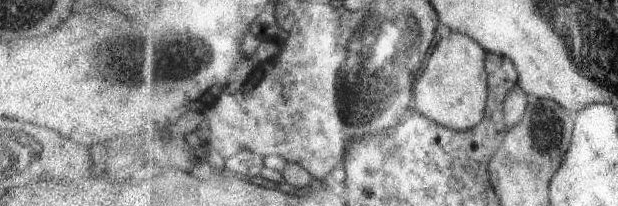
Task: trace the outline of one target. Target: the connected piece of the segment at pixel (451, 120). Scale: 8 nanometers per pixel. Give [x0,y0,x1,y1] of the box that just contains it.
[415,33,490,131]

